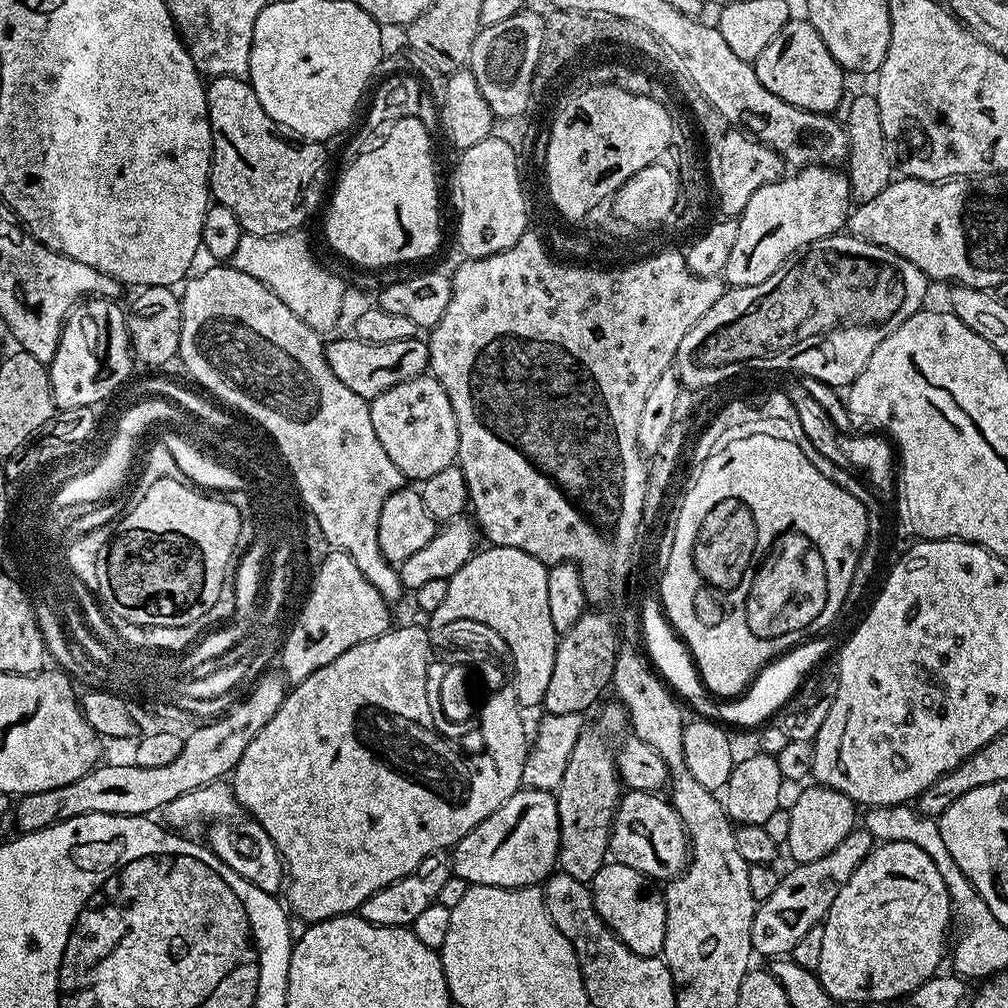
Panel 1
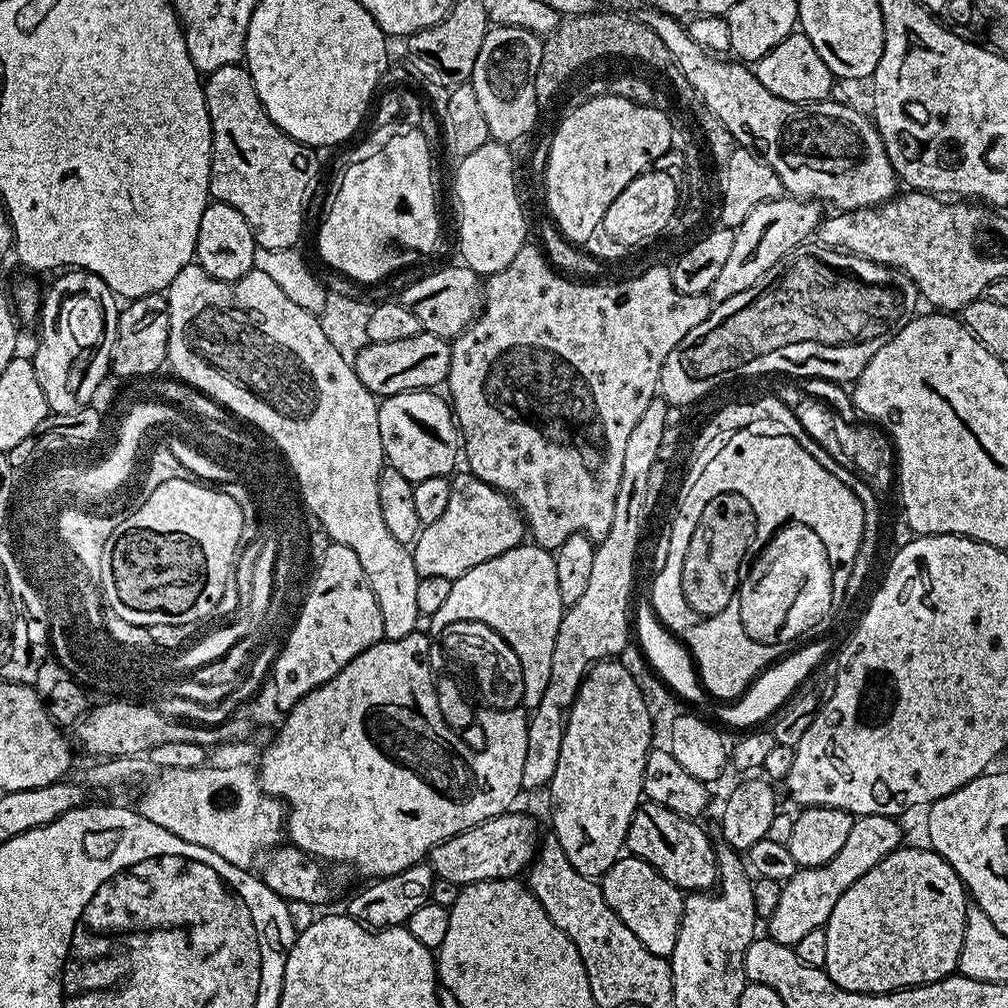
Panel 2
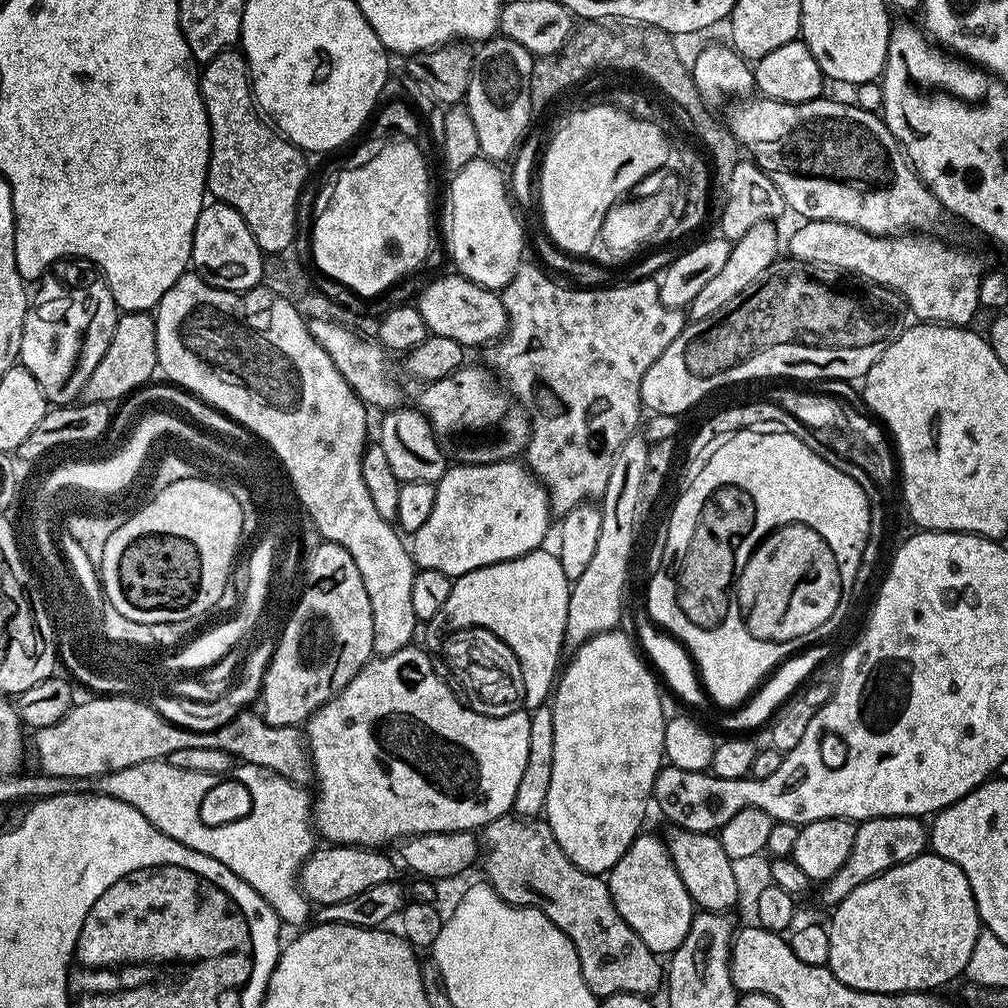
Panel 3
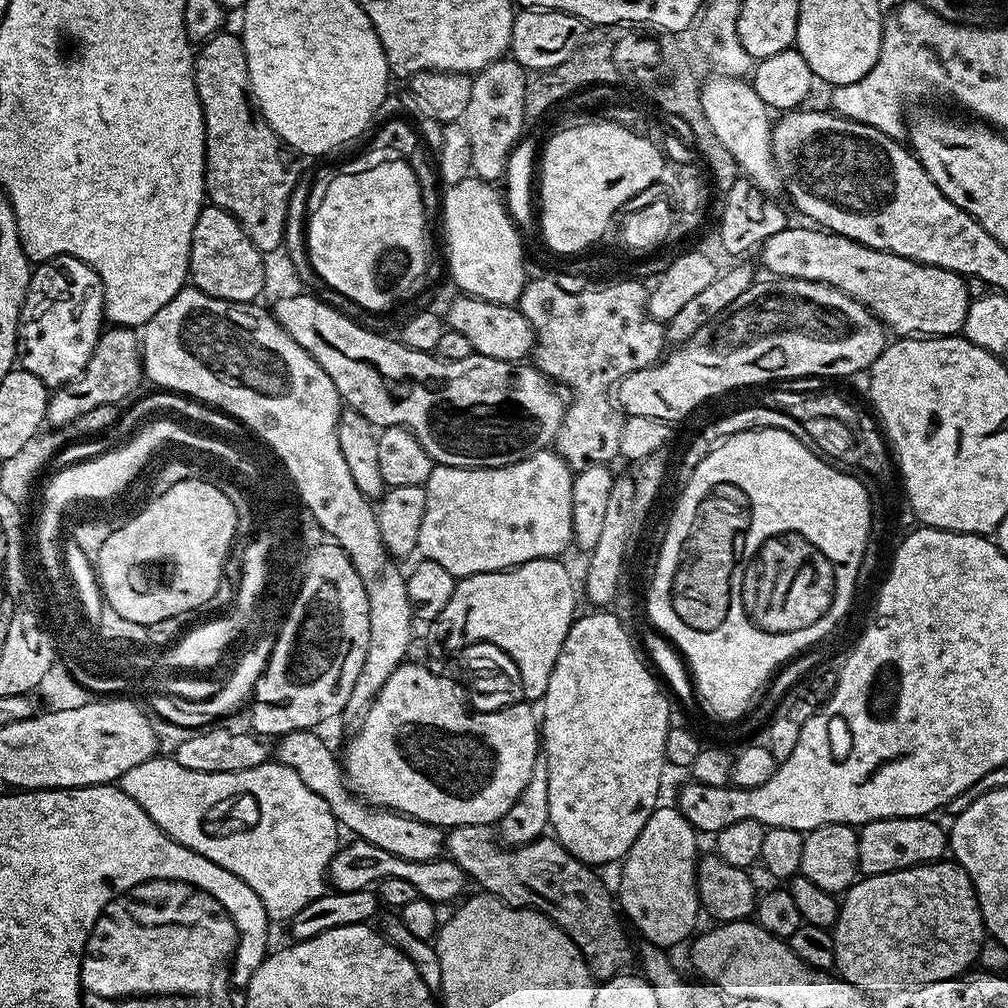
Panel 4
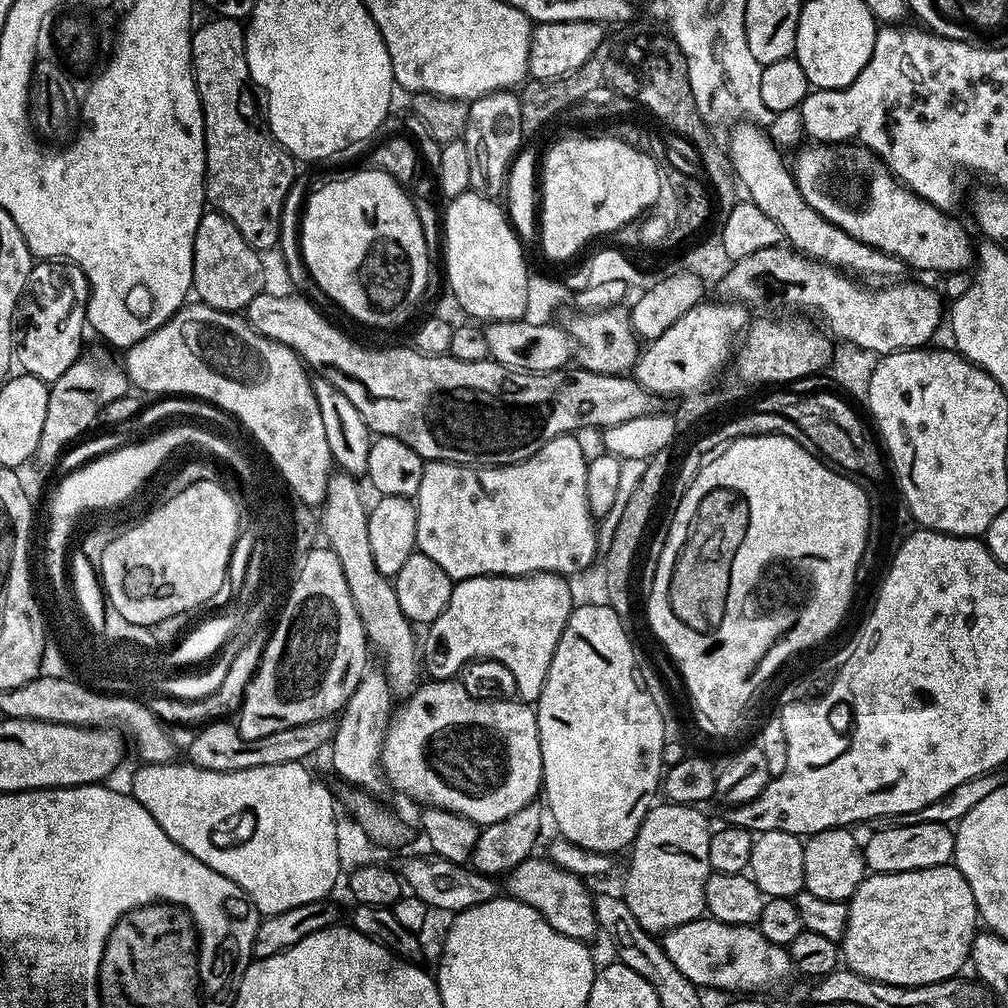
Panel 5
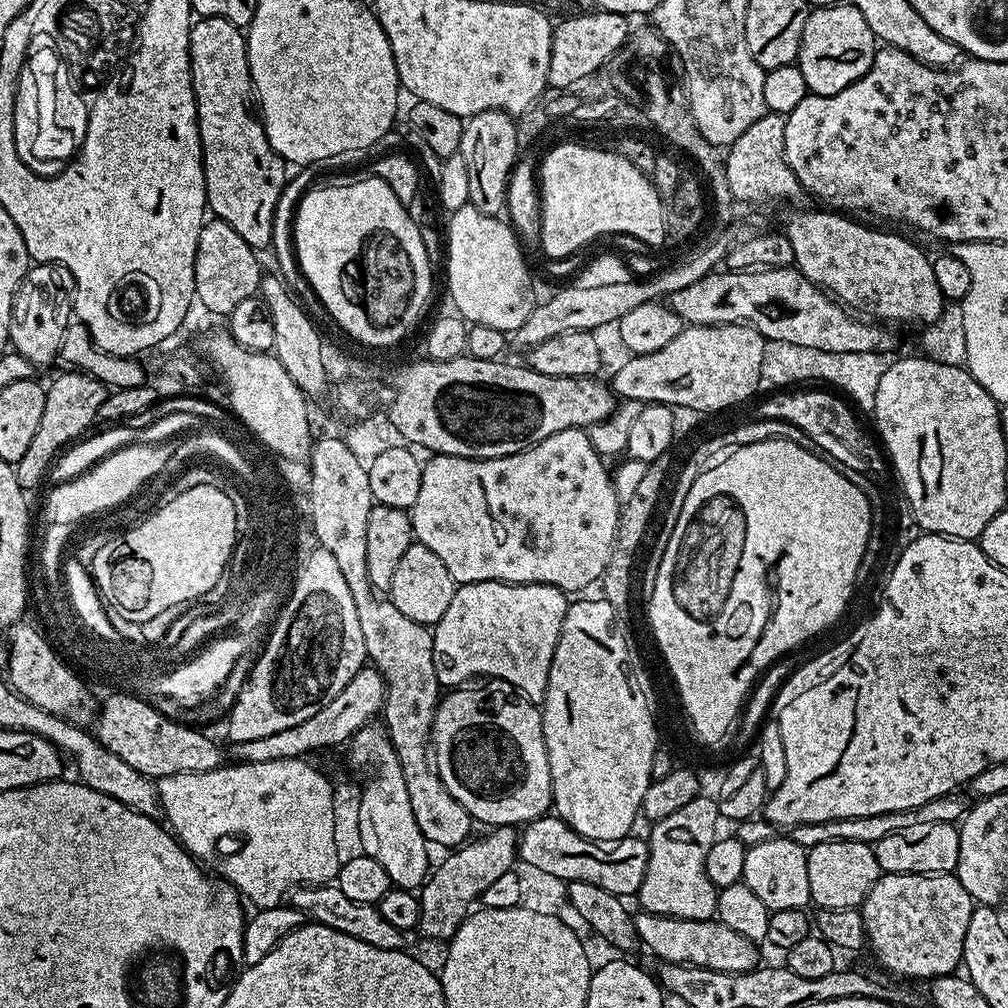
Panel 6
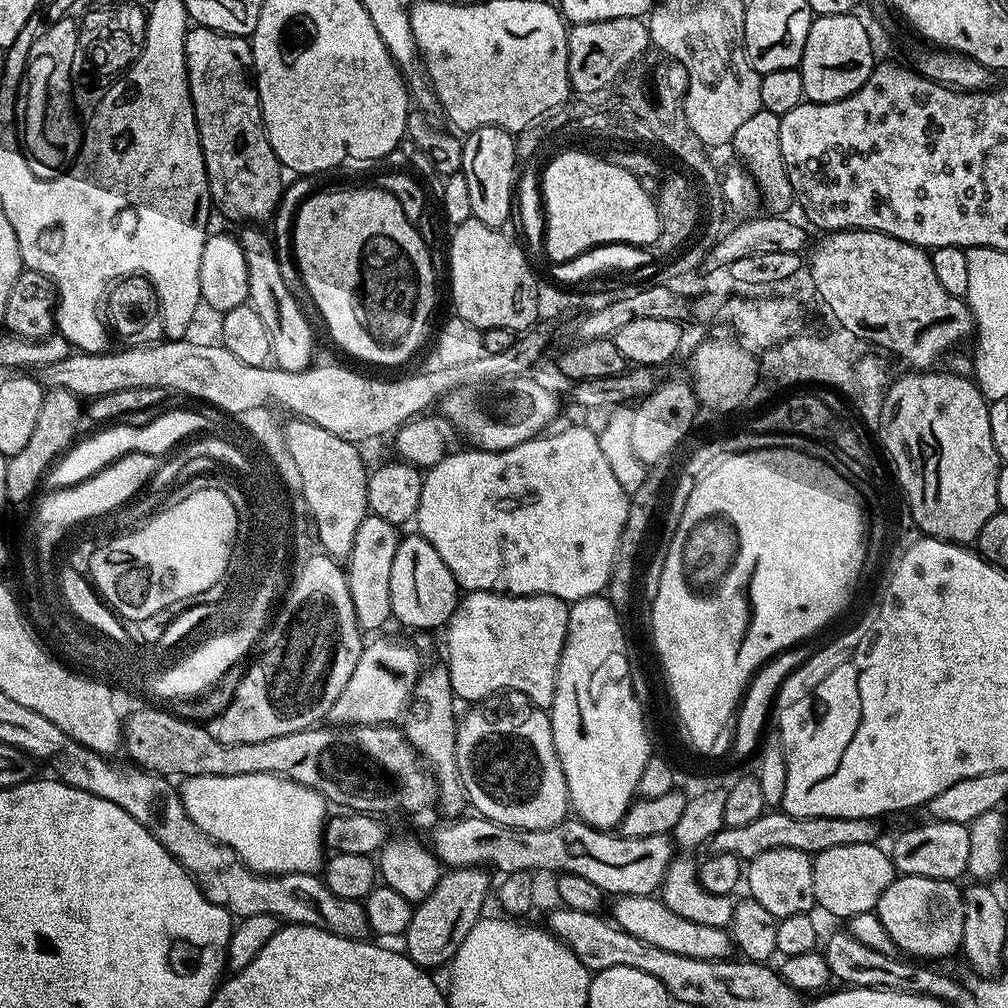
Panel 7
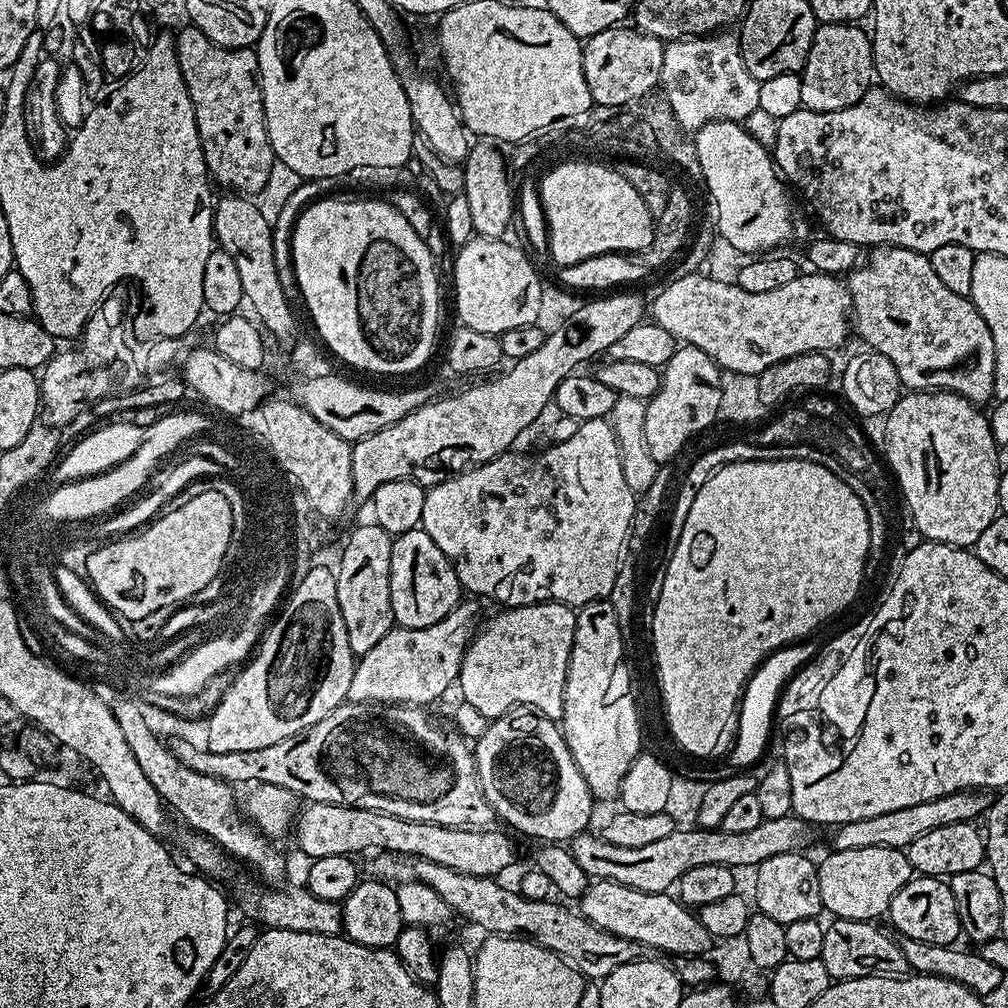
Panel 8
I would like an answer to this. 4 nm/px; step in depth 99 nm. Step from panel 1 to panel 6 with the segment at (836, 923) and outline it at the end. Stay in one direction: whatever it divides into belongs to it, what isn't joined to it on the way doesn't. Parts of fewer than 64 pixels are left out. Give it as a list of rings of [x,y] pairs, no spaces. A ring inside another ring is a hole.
[[[955,874],[881,875],[859,907],[864,920],[867,947],[876,960],[896,976],[931,982],[936,976],[951,976],[964,959],[966,926],[974,907],[971,894]]]

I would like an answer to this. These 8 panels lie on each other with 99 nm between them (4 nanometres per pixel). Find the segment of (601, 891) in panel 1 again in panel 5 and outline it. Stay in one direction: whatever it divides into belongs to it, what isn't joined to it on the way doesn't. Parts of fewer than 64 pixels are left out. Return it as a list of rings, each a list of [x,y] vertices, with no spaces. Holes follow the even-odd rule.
[[[657,803],[646,814],[630,845],[632,857],[628,860],[628,873],[624,876],[622,895],[626,906],[630,906],[630,914],[638,918],[638,926],[642,926],[647,932],[663,934],[705,915],[706,882],[713,873],[710,866],[710,838],[713,829],[708,828],[708,820],[700,811],[699,807],[690,804]]]

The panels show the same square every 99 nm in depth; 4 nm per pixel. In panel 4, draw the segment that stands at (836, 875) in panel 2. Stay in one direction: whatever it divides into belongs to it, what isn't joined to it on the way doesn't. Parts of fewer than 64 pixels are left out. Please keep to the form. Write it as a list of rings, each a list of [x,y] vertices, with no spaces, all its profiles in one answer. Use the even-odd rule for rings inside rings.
[[[899,816],[893,820],[872,820],[859,829],[858,862],[864,876],[877,876],[887,872],[897,872],[903,868],[914,868],[918,864],[930,864],[941,859],[943,852],[950,848],[950,836],[935,824],[935,819],[927,816]]]

